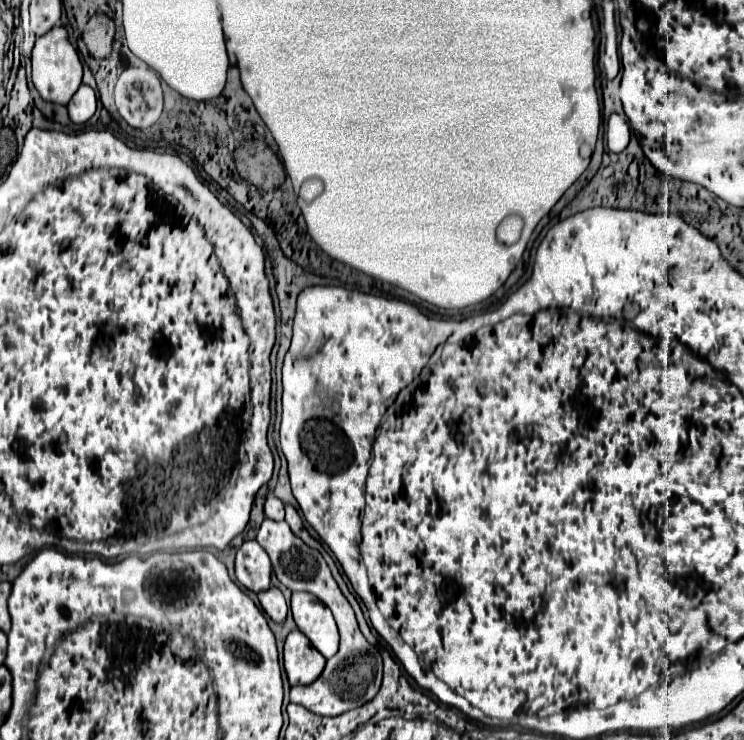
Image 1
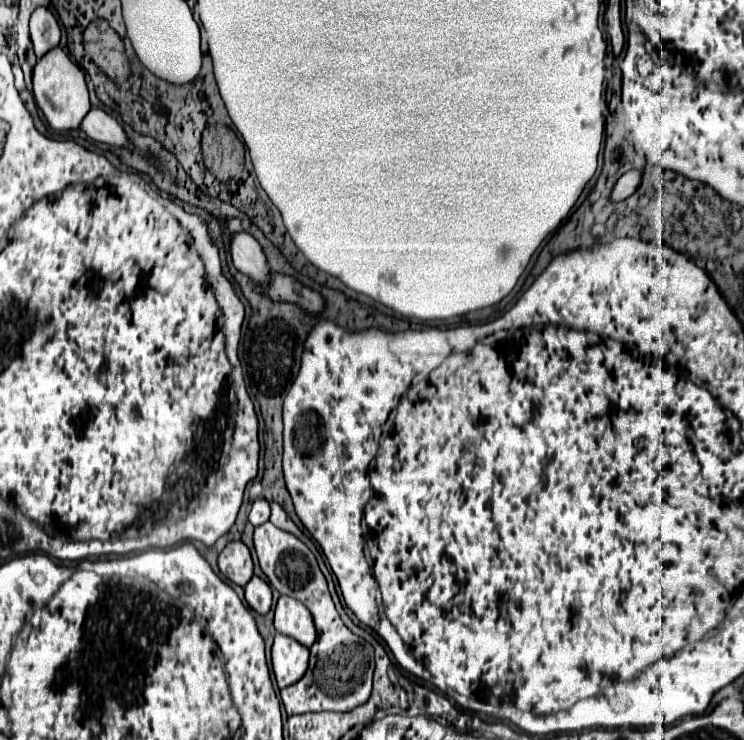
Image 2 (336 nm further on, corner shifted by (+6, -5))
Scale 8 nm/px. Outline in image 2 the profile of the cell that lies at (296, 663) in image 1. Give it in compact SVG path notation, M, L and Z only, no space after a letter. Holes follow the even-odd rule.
M276 635L272 645L272 669L280 689L300 681L308 669L308 649L292 637Z

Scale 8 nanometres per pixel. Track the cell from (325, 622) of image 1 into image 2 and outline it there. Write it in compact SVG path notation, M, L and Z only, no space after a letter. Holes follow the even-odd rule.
M294 597L278 599L274 609L274 627L278 633L296 639L304 647L314 645L314 639L316 639L314 619L308 607L304 607L304 603L296 601Z

